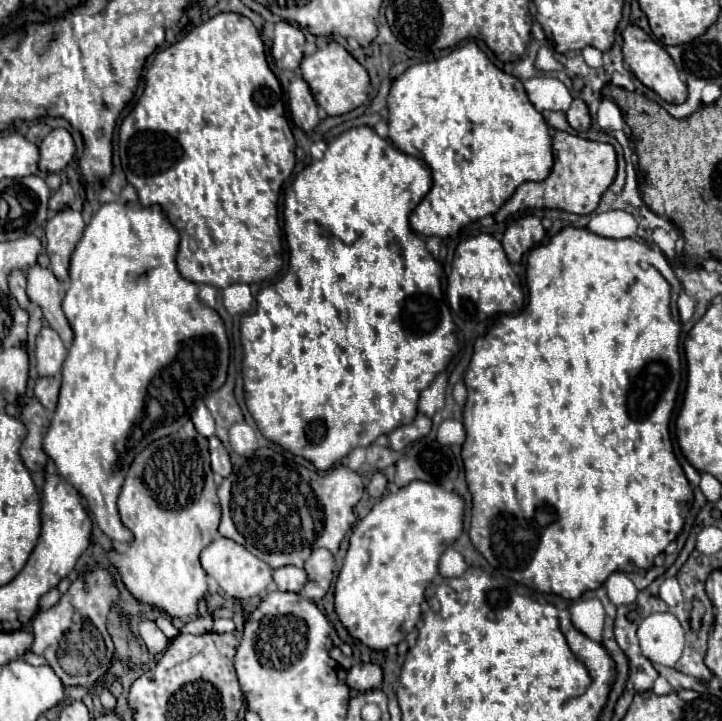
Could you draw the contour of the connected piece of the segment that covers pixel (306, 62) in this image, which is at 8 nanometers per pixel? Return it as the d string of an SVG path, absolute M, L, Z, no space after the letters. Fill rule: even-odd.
M329 42L323 48L317 48L317 52L305 56L299 72L305 78L305 82L311 86L311 92L315 94L317 104L329 116L351 112L353 108L361 106L367 100L367 90L369 90L367 70L337 42Z

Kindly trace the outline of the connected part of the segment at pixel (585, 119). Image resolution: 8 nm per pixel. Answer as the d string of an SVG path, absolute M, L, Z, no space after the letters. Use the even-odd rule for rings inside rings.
M575 98L571 102L571 108L565 112L567 114L567 120L569 124L577 130L577 132L585 132L589 126L591 126L591 116L589 116L589 108L583 100Z

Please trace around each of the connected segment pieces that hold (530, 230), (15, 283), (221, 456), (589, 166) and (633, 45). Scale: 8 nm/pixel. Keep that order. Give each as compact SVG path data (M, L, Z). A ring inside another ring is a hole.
M521 216L507 226L501 242L509 262L515 264L521 260L525 252L541 244L543 238L545 238L545 230L541 226L541 220L537 216Z
M15 270L15 274L11 274L11 278L9 278L9 290L11 290L11 294L15 296L15 300L19 302L19 306L27 310L29 298L27 298L27 294L25 294L25 284L27 284L25 274L21 274L19 270Z
M217 436L209 438L209 452L211 452L211 468L213 468L213 472L227 478L231 474L229 452L225 450L225 446L221 444L221 440Z
M555 130L553 154L555 166L551 174L541 182L523 182L515 190L515 194L503 204L503 208L495 214L497 222L505 222L525 208L559 208L573 214L591 214L597 208L601 194L609 188L617 172L615 148L607 142L585 140L581 136Z
M627 26L623 30L623 56L625 62L629 64L629 68L633 70L633 74L651 90L655 90L663 100L671 102L671 104L683 104L687 100L687 84L679 78L677 66L671 60L671 56L665 52L663 46L659 46L647 32L643 32L639 26Z

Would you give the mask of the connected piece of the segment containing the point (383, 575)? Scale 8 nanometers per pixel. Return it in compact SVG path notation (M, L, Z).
M415 480L395 494L383 496L371 512L353 528L349 550L343 560L335 584L335 610L347 632L373 650L387 650L405 640L421 618L421 602L425 588L437 576L437 566L443 550L447 550L463 532L465 502L457 492L449 492L439 484Z

